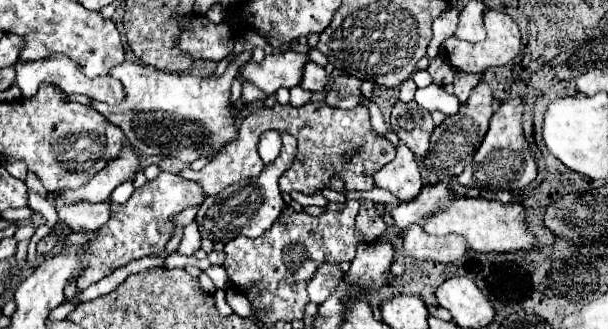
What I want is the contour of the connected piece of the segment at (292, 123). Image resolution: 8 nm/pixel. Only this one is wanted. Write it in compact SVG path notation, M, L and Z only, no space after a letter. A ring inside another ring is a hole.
M309 102L301 108L293 108L291 104L275 104L273 108L257 108L249 116L245 116L239 126L239 136L225 144L223 150L199 172L189 174L191 180L203 186L203 190L211 196L219 194L223 188L239 182L241 178L259 176L261 158L257 152L259 136L265 130L285 130L297 138L297 156L287 174L283 174L283 194L291 194L299 190L303 194L315 194L331 184L333 178L341 178L345 190L371 190L375 188L373 174L387 162L395 158L395 146L381 134L377 134L369 122L367 106L357 106L351 110L331 108L323 102ZM353 152L349 160L345 154Z

